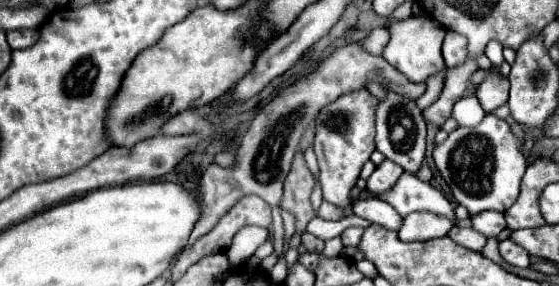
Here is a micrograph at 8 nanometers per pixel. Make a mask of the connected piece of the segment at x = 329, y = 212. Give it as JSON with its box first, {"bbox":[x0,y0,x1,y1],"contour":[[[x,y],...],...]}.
{"bbox":[317,201,351,221],"contour":[[[323,201],[317,211],[318,217],[329,221],[339,220],[341,217],[345,217],[345,215],[351,215],[351,209],[349,209],[349,211],[341,211],[339,207],[336,207],[327,201]]]}

